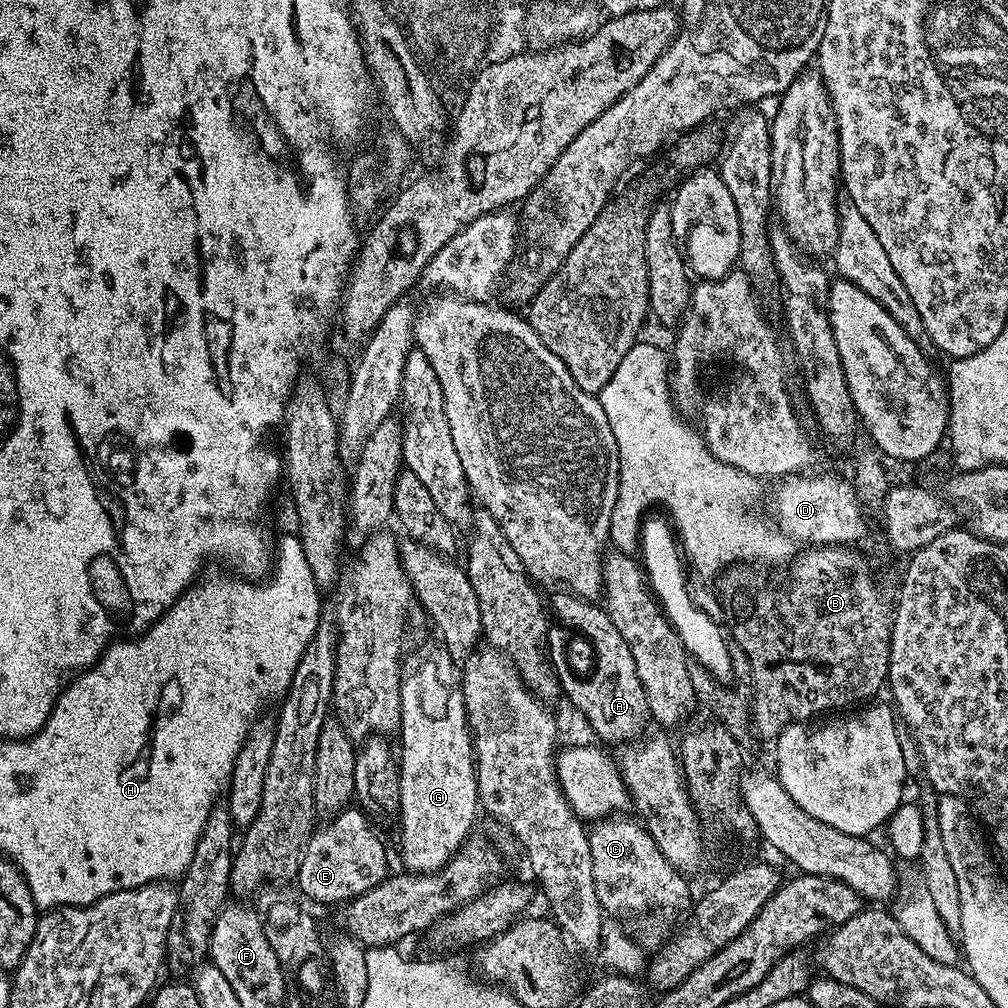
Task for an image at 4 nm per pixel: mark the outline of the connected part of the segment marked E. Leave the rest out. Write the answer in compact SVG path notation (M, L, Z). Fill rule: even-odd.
M349 806L314 830L300 862L296 884L299 893L318 904L341 904L368 893L390 874L386 850L368 822L369 817L356 806Z

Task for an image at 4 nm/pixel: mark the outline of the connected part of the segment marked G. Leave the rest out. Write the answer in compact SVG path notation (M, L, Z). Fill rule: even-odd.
M439 643L428 644L417 652L412 652L403 657L402 671L400 673L400 748L398 744L398 763L400 765L400 856L409 873L436 872L464 845L473 831L472 823L476 820L476 812L481 811L480 795L478 794L478 782L476 781L476 761L474 759L474 737L468 726L468 711L464 705L464 686L461 673L458 671L457 661L452 659L448 649Z

